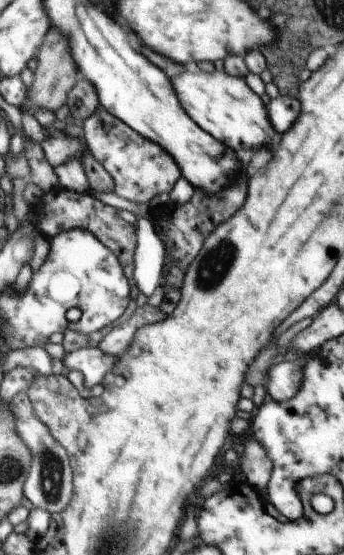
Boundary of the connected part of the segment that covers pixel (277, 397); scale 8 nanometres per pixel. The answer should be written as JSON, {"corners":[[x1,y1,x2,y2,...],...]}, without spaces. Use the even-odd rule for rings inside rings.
{"corners":[[314,351,300,355,294,361,283,361,275,366,271,366,268,369,268,381,265,386,267,398,279,403,291,399,297,393,300,384,302,365,313,354]]}

